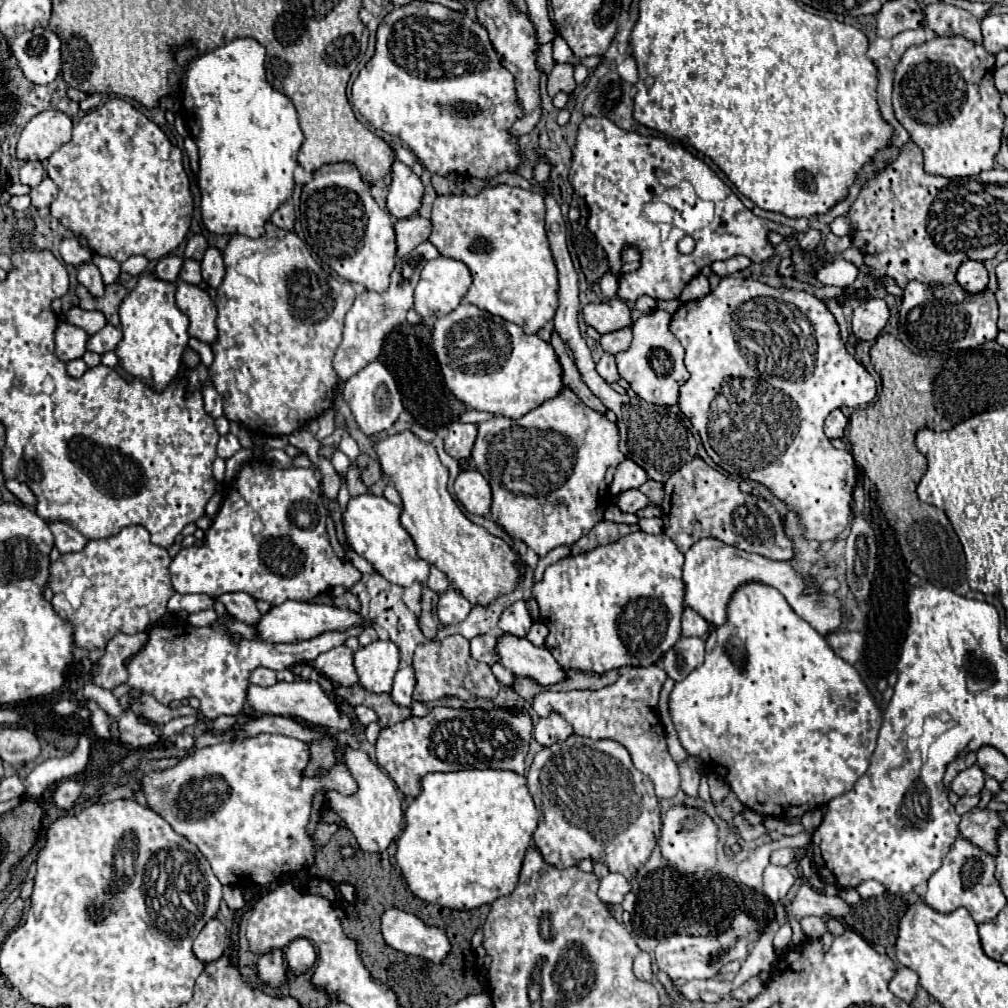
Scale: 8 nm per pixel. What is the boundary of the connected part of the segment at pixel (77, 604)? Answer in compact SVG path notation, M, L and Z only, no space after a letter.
M141 525L123 527L117 535L87 541L79 553L63 553L57 561L51 561L47 585L53 591L51 605L59 617L73 625L73 641L81 649L105 649L107 641L119 633L139 633L155 625L167 611L167 601L175 593L169 577L171 557L167 549L153 545L149 533Z

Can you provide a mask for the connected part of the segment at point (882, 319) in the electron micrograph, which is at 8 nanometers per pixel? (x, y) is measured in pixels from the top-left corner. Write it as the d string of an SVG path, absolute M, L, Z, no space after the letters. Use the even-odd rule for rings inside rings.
M869 299L853 313L853 333L861 341L873 343L889 321L889 309L883 299Z

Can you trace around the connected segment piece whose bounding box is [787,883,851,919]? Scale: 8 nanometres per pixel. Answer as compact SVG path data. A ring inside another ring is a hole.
M807 883L801 885L795 901L787 907L789 917L805 917L805 915L831 915L831 917L845 917L847 913L851 913L851 905L841 899L839 895L829 897L825 893L819 893L815 889L811 889Z

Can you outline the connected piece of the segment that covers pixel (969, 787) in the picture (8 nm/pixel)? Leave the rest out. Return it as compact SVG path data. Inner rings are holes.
M973 765L973 767L967 767L963 769L949 785L949 789L953 793L957 793L959 797L963 795L977 795L981 789L983 789L983 783L985 783L985 773Z

